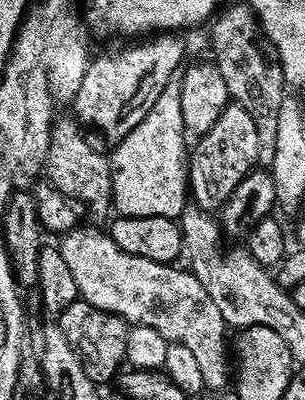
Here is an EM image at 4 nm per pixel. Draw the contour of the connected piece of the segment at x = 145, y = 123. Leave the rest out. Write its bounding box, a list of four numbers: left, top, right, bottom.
[110,68,190,221]

